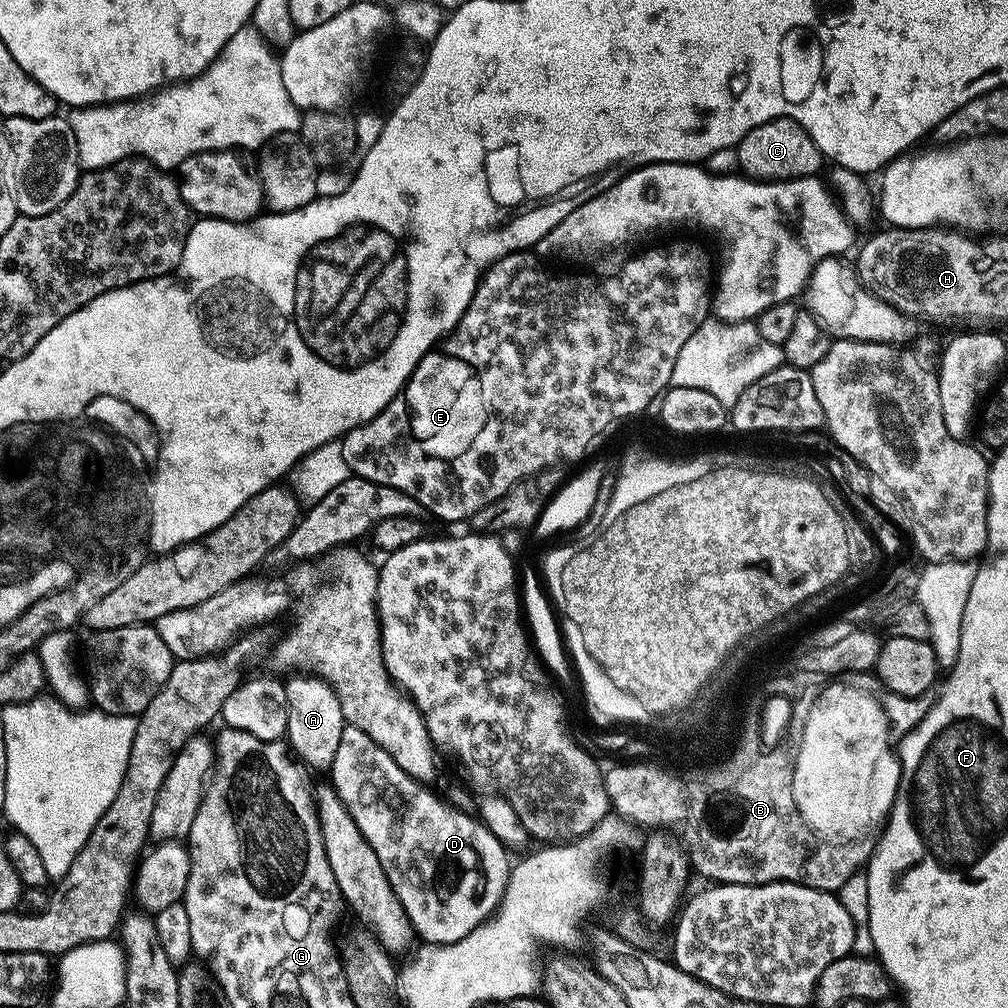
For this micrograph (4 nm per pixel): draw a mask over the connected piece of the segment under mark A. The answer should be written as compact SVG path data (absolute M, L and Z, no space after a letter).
M300 678L287 681L286 706L288 707L288 730L286 743L301 764L312 768L331 769L342 730L346 727L338 698L324 680Z

